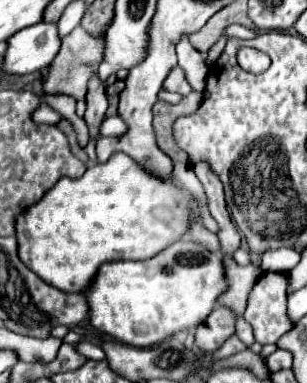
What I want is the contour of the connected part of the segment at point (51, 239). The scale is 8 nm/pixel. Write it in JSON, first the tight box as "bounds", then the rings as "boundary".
{"bounds":[16,153,190,293],"boundary":[[[114,153],[106,163],[96,163],[86,169],[82,177],[62,177],[44,197],[16,215],[16,241],[18,257],[40,279],[60,291],[82,293],[88,279],[94,277],[98,267],[106,261],[122,259],[148,259],[158,251],[178,241],[186,233],[186,219],[190,213],[190,197],[174,181],[154,179],[142,171],[124,153]]]}

